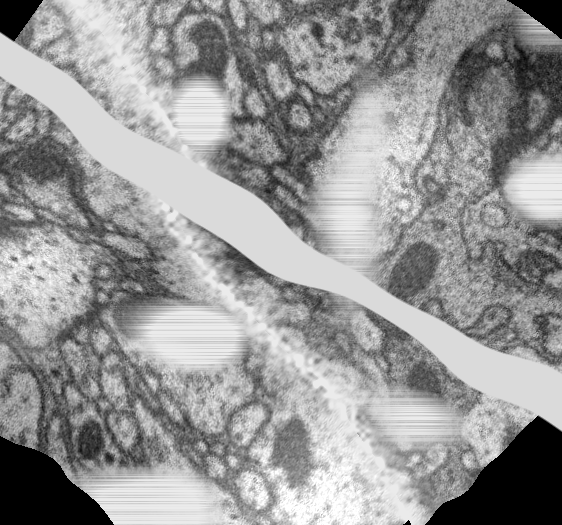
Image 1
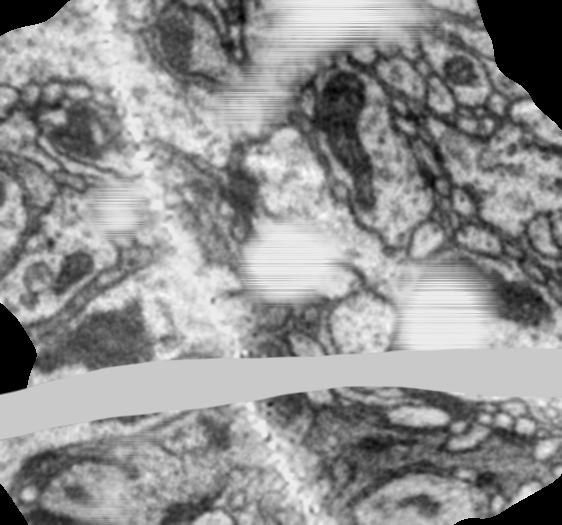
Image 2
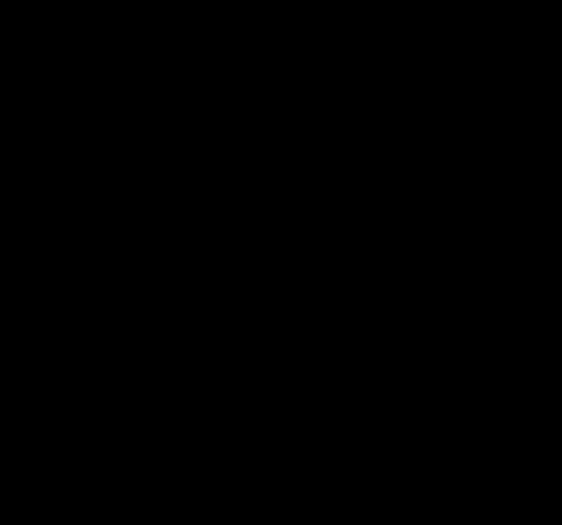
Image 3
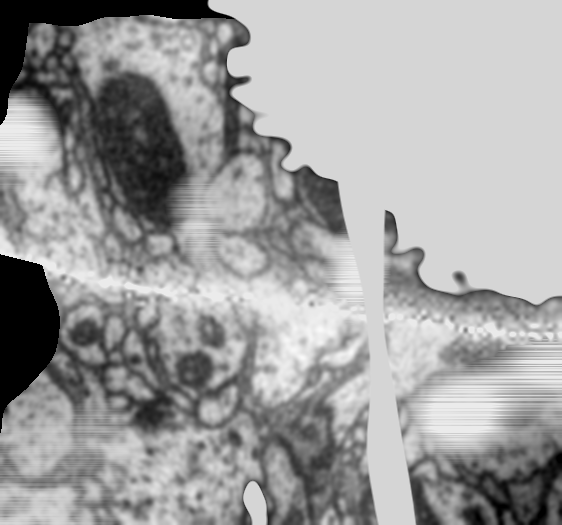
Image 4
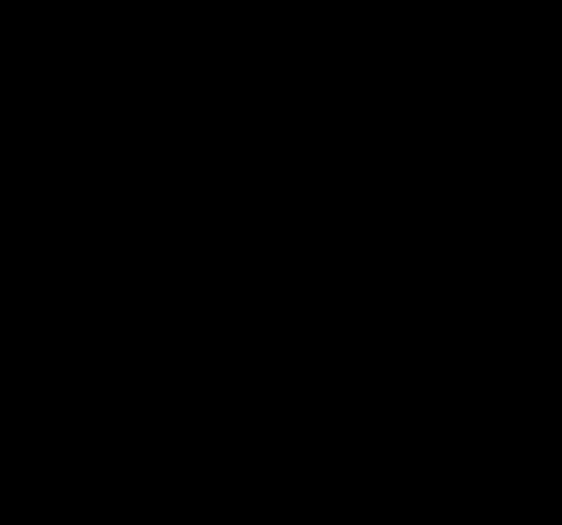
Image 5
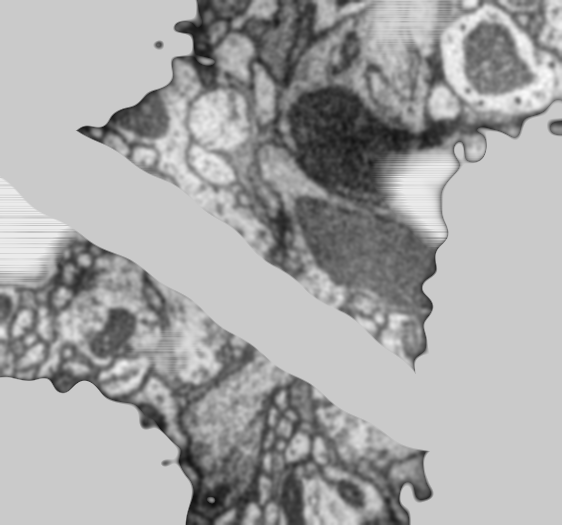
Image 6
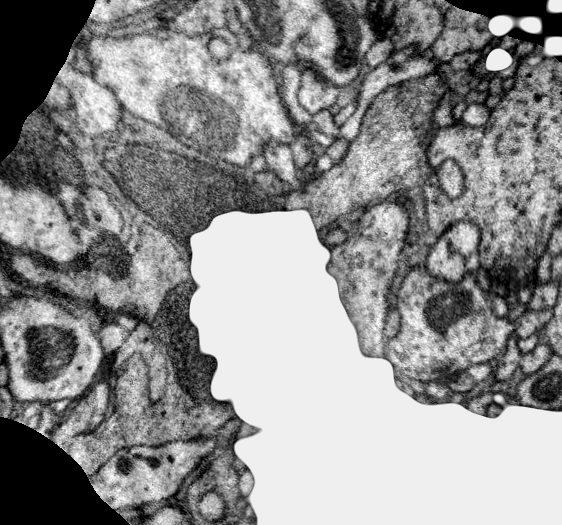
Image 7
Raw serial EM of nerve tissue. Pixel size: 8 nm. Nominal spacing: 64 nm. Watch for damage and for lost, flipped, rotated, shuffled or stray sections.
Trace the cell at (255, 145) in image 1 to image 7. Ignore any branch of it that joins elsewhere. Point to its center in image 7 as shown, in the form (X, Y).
(317, 93)

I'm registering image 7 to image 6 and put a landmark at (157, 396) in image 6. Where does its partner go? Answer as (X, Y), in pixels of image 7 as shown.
(437, 206)

